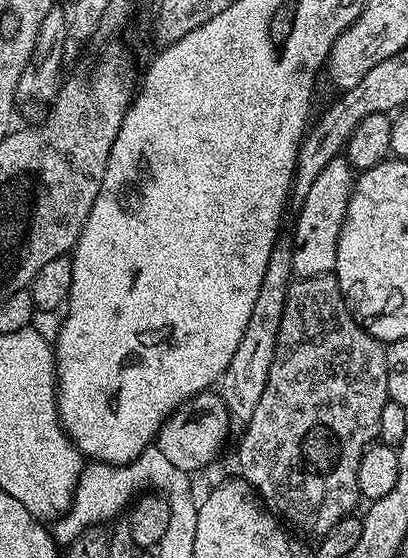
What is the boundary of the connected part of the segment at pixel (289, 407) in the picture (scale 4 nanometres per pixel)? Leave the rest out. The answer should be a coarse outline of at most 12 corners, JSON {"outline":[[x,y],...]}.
{"outline":[[292,279],[239,468],[322,538],[361,504],[386,347]]}

